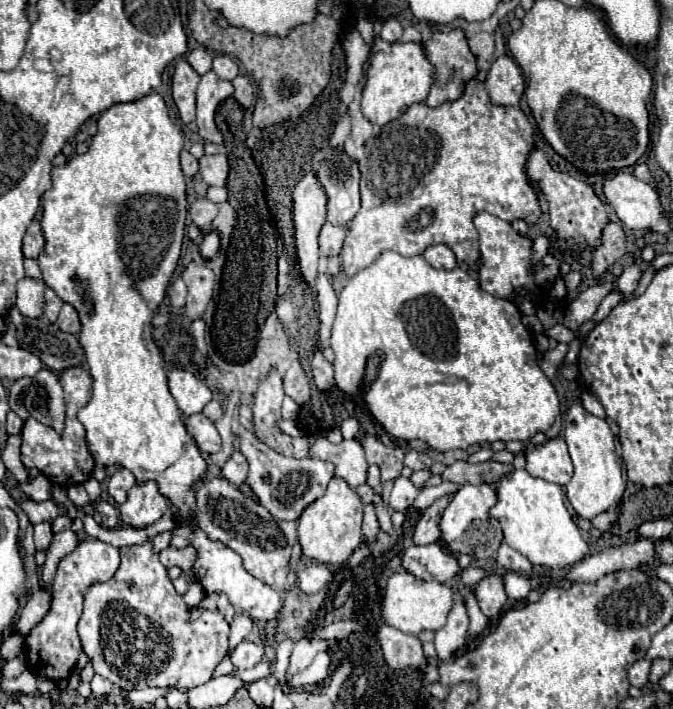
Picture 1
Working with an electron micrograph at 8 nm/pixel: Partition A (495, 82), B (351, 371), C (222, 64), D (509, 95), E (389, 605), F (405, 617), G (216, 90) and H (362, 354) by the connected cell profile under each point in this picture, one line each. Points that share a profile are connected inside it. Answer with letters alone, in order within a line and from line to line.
A D
B H
C
E F
G

